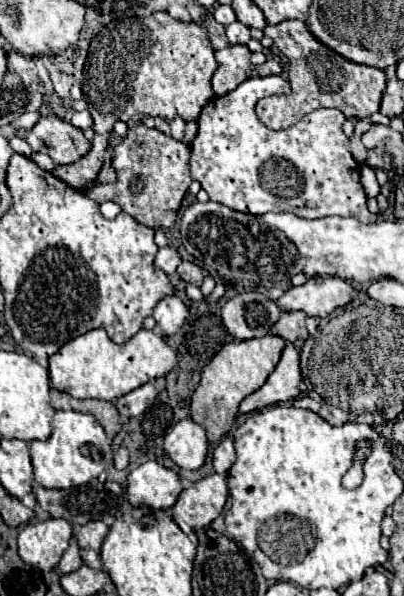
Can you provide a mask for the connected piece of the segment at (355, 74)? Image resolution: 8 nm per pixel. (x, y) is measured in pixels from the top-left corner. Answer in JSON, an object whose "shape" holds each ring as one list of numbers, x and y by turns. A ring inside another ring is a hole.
{"shape":[[283,21,279,25,267,25,263,33,277,41,279,51,287,55,287,59,293,63,293,77,289,79,291,95,269,95,257,101,257,119,265,127,273,131,287,129,303,115,319,107,335,107,347,119,363,119,379,111,381,95,385,91,385,73,381,69,355,65,335,51,329,51,325,45,317,43,313,35,309,35,309,31,305,31,303,21]]}

